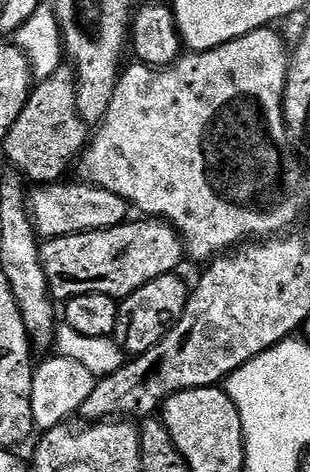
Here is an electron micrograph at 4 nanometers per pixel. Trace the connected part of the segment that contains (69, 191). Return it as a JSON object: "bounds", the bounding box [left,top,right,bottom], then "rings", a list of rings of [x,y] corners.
{"bounds":[29,183,128,238],"rings":[[[43,183],[29,193],[31,222],[40,238],[64,237],[74,233],[92,233],[98,229],[112,229],[128,220],[128,198],[117,195],[111,189],[98,189],[95,185],[63,185],[67,183]]]}

